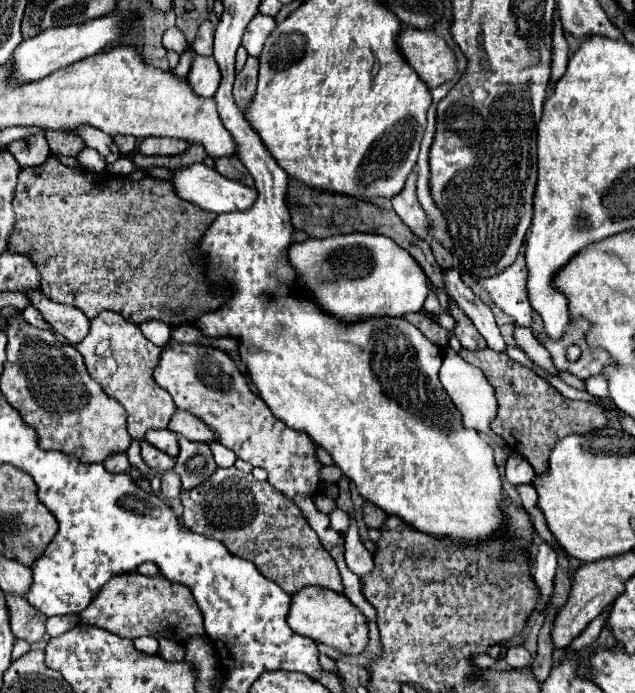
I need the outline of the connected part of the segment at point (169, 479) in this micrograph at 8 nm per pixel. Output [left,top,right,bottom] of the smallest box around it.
[161,470,181,498]

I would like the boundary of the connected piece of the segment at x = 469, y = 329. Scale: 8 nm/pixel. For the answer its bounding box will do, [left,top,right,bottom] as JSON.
[447,298,487,350]

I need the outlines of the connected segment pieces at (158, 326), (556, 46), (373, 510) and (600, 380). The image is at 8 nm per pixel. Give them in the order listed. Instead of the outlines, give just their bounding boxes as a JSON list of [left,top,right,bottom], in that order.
[[141,320,171,346],[549,10,569,88],[363,502,387,530],[585,376,609,398]]

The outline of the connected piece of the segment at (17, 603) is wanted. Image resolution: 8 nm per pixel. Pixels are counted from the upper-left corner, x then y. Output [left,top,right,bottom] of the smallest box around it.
[5,596,47,644]

